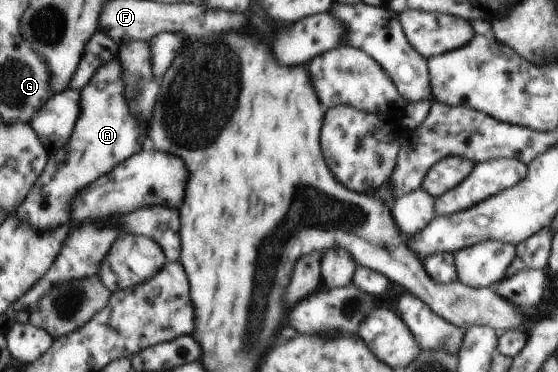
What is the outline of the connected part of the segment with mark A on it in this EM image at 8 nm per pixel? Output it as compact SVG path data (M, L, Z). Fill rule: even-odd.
M116 59L100 67L100 71L96 71L96 79L80 90L80 113L73 129L72 143L61 147L52 159L48 159L48 169L43 171L44 179L36 183L36 191L31 191L16 210L16 218L32 223L32 227L40 227L42 231L68 223L72 217L72 199L84 187L100 175L106 175L136 151L142 151L144 129L134 123L134 117L124 103L124 95L122 69Z

